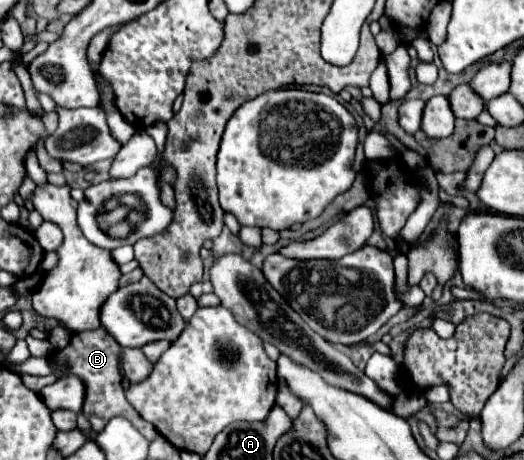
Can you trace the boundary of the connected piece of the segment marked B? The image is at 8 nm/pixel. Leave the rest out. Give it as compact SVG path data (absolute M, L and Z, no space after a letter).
M98 328L98 330L90 330L90 332L78 332L72 336L68 348L56 352L56 360L58 362L66 362L70 364L66 374L74 374L78 378L84 380L86 384L86 400L84 400L84 416L88 418L88 422L92 424L94 432L100 432L106 426L106 420L114 418L114 416L122 416L126 420L130 420L130 424L148 440L154 440L158 436L156 428L146 422L126 400L126 396L122 394L122 374L120 374L120 366L118 366L118 358L120 358L120 344L108 334L108 330Z

